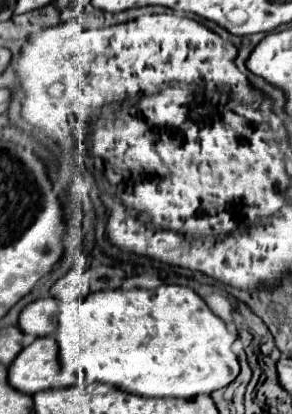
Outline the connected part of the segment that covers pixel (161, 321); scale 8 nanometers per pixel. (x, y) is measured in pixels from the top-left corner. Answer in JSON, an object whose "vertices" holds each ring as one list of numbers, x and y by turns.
{"vertices":[[159,285,151,291,103,289,88,296,67,303,59,301,68,306,68,313,58,317,55,331,61,365,73,369,85,383,109,383,143,397,195,397,199,393,223,389,239,375,239,361,231,349,237,337,193,289,181,285]]}

